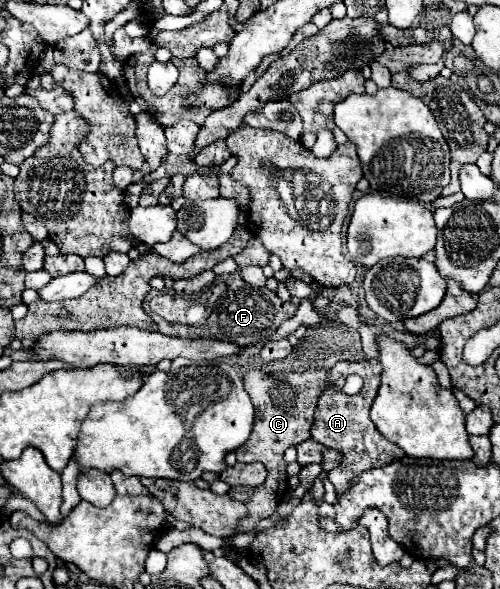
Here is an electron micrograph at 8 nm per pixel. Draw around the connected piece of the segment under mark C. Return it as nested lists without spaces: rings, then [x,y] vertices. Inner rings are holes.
[[[250,370],[244,376],[244,390],[248,392],[254,404],[254,428],[250,438],[236,450],[235,454],[238,462],[259,461],[266,464],[266,470],[268,470],[264,484],[256,488],[246,488],[246,492],[228,492],[232,498],[246,504],[248,508],[246,520],[258,522],[262,518],[268,518],[276,510],[276,506],[282,502],[288,490],[284,450],[290,446],[298,446],[300,442],[310,438],[314,410],[324,390],[324,384],[328,384],[326,370],[308,370],[302,374],[292,374],[292,372],[264,374],[260,370]]]

